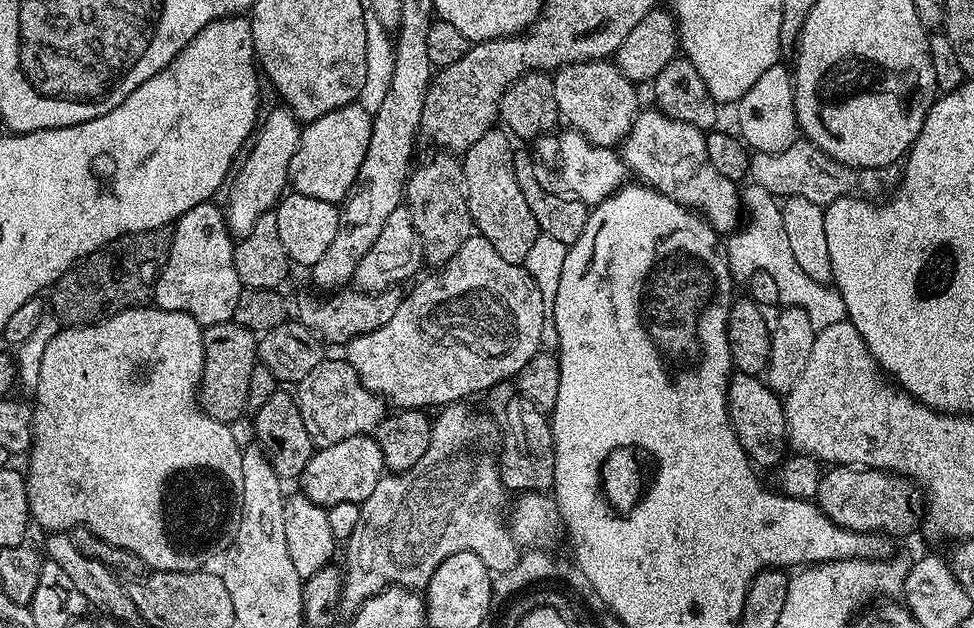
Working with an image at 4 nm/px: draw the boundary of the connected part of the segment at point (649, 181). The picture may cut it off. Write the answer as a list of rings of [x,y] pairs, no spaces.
[[[659,110],[637,112],[632,129],[622,141],[624,164],[647,187],[654,188],[666,198],[691,208],[704,217],[718,234],[731,234],[741,227],[742,192],[737,181],[718,174],[710,166],[706,154],[706,135],[690,122],[678,122]]]

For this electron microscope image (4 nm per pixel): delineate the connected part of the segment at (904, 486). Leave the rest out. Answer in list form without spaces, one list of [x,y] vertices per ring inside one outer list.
[[[832,466],[820,477],[820,485],[814,497],[816,507],[821,508],[839,528],[855,532],[883,534],[885,537],[908,536],[912,527],[922,520],[922,496],[904,476],[895,472],[883,472],[877,468]]]

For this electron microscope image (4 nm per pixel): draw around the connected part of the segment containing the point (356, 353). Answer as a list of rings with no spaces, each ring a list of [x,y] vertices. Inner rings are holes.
[[[473,234],[464,243],[462,250],[458,250],[458,254],[454,254],[454,258],[450,258],[448,264],[433,272],[436,272],[433,276],[428,276],[421,284],[414,285],[412,292],[410,288],[410,291],[405,295],[404,301],[400,303],[398,310],[394,313],[394,318],[390,318],[390,322],[386,322],[386,326],[378,326],[378,330],[374,330],[371,334],[362,334],[358,338],[351,340],[346,346],[346,352],[348,352],[346,353],[346,359],[351,364],[352,369],[358,374],[360,381],[371,392],[375,392],[377,396],[387,401],[389,405],[396,404],[392,406],[395,406],[397,409],[418,408],[421,410],[436,410],[446,404],[467,401],[469,398],[472,398],[468,396],[474,395],[475,392],[480,392],[480,394],[487,393],[488,389],[494,385],[503,384],[519,377],[522,369],[536,357],[537,352],[541,351],[542,348],[540,339],[544,336],[546,311],[539,287],[524,266],[506,262],[506,258],[502,258],[502,254],[498,254],[498,250],[494,250],[494,246],[490,246],[490,242],[486,242],[484,236]]]

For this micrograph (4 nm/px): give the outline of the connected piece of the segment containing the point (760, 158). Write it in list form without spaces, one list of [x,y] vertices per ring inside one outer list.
[[[797,138],[783,150],[785,152],[753,151],[748,165],[751,183],[762,186],[762,190],[777,198],[797,196],[821,206],[830,205],[843,196],[888,198],[904,179],[904,169],[899,163],[888,168],[847,168],[803,138]]]

